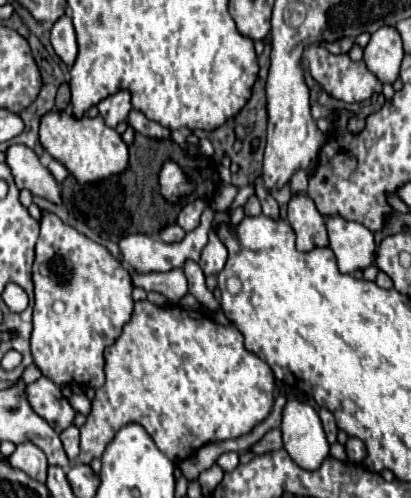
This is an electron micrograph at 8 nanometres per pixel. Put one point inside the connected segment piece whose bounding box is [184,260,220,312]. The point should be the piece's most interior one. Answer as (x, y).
(195, 276)

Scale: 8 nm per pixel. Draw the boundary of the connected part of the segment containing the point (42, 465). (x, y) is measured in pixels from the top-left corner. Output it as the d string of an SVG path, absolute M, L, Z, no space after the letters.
M32 442L18 444L14 454L8 456L8 464L18 470L24 470L30 478L34 478L38 482L46 482L46 468L48 468L46 456Z

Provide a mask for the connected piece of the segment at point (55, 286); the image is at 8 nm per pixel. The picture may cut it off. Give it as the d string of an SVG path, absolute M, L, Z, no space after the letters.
M44 212L34 260L32 358L42 374L60 384L100 388L104 384L104 348L122 332L132 314L130 272L110 252Z

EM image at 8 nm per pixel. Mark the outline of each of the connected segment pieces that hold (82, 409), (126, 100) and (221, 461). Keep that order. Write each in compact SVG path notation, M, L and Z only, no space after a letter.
M74 394L74 396L70 396L68 400L70 400L70 404L72 404L72 408L74 408L76 412L80 412L80 414L84 414L84 416L88 416L88 414L92 412L92 404L90 404L90 400L86 398L86 394Z
M120 90L120 92L104 98L98 104L100 116L104 118L104 122L110 128L116 128L120 122L124 122L128 112L130 112L130 108L132 108L132 104L130 104L130 92L128 90Z
M226 452L226 454L222 454L222 456L216 460L216 464L218 464L224 472L230 472L232 468L238 466L238 452Z

